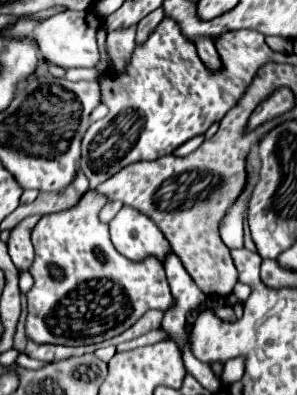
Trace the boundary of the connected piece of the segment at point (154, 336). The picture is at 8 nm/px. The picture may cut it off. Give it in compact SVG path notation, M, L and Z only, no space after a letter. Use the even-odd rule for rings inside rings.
M156 328L156 330L150 331L140 338L134 338L130 342L124 342L124 344L118 344L116 350L130 350L130 348L138 348L141 346L156 344L162 340L170 340L170 336L166 334L164 328Z

